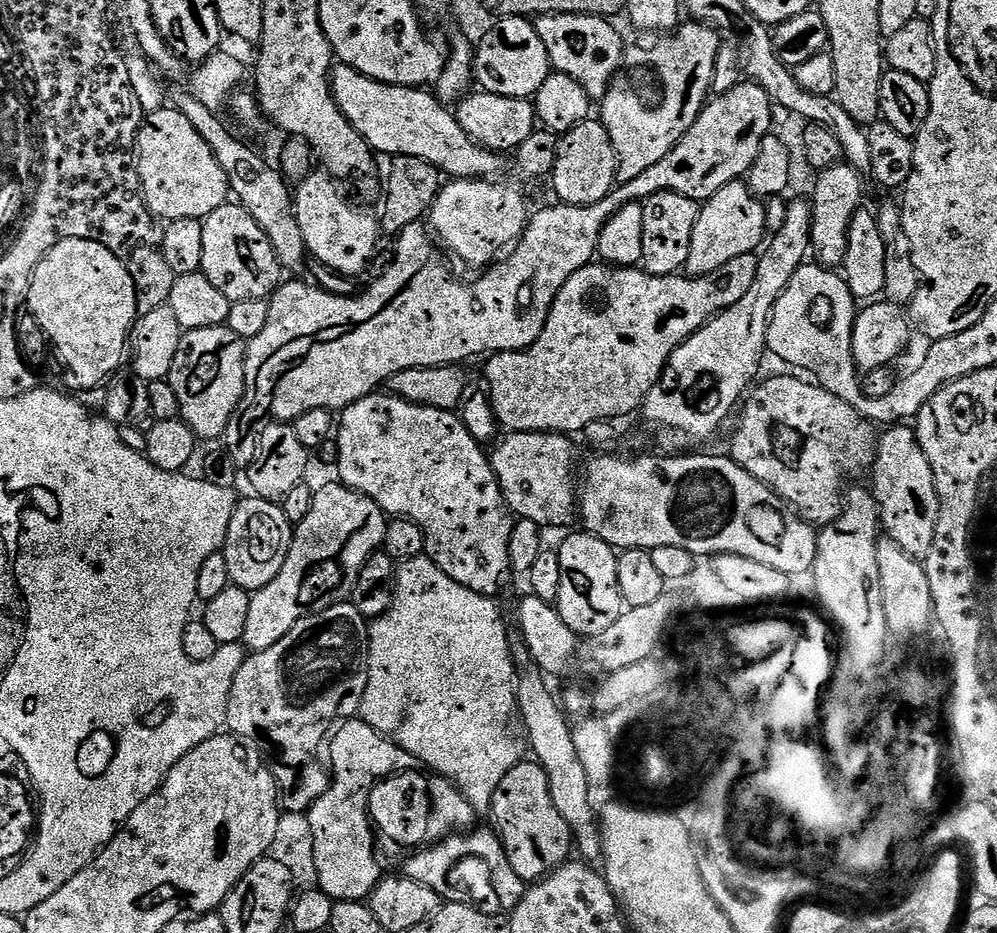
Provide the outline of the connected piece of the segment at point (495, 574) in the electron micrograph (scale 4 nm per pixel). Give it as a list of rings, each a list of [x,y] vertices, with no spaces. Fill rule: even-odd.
[[[391,394],[380,395],[367,396],[351,406],[353,413],[369,412],[376,416],[379,412],[388,412],[388,421],[385,424],[360,424],[356,432],[341,438],[340,461],[336,464],[340,471],[339,483],[378,502],[380,509],[389,517],[417,524],[424,535],[424,550],[428,559],[433,560],[459,585],[489,598],[497,597],[512,578],[510,534],[514,517],[504,503],[489,453],[473,438],[463,422],[457,423],[455,411],[422,406]],[[440,420],[448,424],[456,420],[456,432],[448,428],[444,436],[440,436]]]

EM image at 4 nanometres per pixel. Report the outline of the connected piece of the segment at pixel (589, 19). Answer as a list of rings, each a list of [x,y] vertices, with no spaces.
[[[554,12],[535,21],[538,34],[548,51],[549,65],[562,74],[570,74],[593,101],[603,101],[612,81],[622,68],[626,43],[611,19],[602,16],[579,16],[573,12]]]

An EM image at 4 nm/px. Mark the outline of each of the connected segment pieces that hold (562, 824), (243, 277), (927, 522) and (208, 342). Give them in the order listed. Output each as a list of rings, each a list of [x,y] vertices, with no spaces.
[[[521,762],[502,778],[498,790],[492,799],[490,816],[493,816],[501,828],[498,835],[504,844],[506,858],[514,866],[514,874],[525,882],[544,879],[550,872],[569,863],[574,852],[571,826],[559,813],[551,797],[547,772],[539,762]]]
[[[236,202],[222,205],[204,217],[202,230],[202,271],[230,301],[246,298],[268,300],[282,283],[282,265],[270,238],[254,218]]]
[[[901,422],[883,433],[876,453],[876,488],[874,495],[880,505],[880,523],[887,539],[898,542],[902,550],[917,558],[927,557],[934,542],[940,517],[940,495],[936,489],[934,470],[924,447],[916,439],[915,427]]]
[[[226,326],[219,328],[190,328],[185,331],[180,340],[180,349],[174,358],[174,366],[170,377],[172,392],[176,395],[176,404],[180,407],[179,419],[183,420],[192,432],[201,440],[216,440],[227,433],[236,407],[244,397],[246,387],[246,366],[248,360],[248,346],[244,339],[234,330]]]

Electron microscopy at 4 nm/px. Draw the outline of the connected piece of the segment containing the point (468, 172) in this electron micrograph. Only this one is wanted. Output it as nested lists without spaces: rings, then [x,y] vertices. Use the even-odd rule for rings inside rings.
[[[337,63],[330,73],[332,82],[332,96],[336,99],[336,105],[342,110],[342,114],[358,130],[358,134],[369,144],[373,153],[380,152],[387,158],[397,156],[409,156],[410,158],[422,158],[422,162],[430,162],[435,168],[439,168],[445,177],[458,180],[479,180],[492,178],[500,168],[501,157],[483,148],[475,140],[462,130],[455,111],[439,96],[424,88],[407,88],[397,84],[378,82],[358,70],[354,70],[348,64]]]

